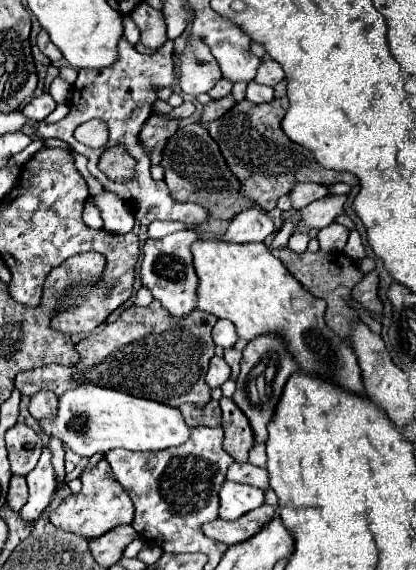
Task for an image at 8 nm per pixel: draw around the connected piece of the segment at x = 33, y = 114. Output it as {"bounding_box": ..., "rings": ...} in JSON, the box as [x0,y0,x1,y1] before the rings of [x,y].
{"bounding_box":[21,92,55,122],"rings":[[[45,92],[43,96],[39,98],[33,98],[27,106],[23,106],[21,114],[27,118],[27,120],[35,120],[35,122],[41,122],[45,120],[55,108],[55,100]]]}

